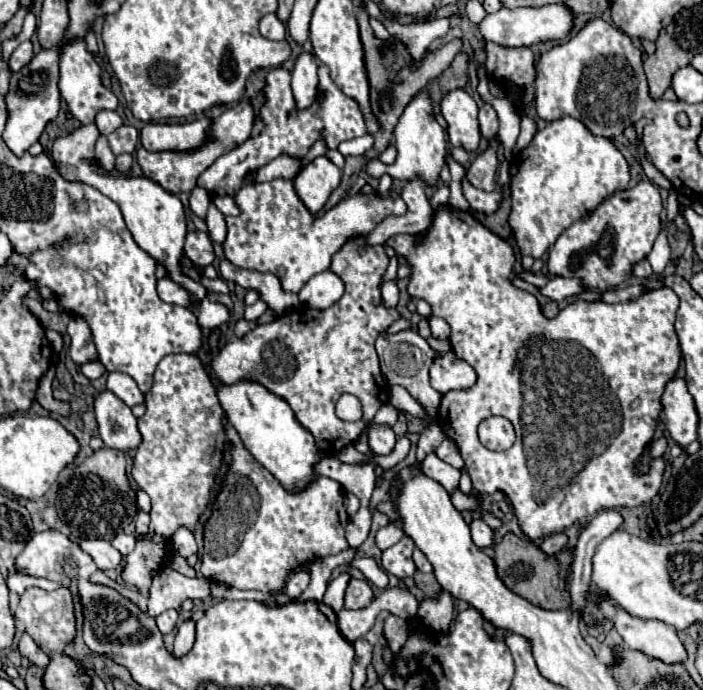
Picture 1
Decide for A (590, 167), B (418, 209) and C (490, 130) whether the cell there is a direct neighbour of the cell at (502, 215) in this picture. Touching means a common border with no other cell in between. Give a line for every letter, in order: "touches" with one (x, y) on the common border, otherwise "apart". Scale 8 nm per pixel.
A: touches (510, 213)
B: apart
C: apart

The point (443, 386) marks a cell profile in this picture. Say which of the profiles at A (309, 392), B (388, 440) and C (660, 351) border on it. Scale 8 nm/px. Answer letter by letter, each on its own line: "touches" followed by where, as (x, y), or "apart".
A: apart
B: apart
C: touches (471, 366)

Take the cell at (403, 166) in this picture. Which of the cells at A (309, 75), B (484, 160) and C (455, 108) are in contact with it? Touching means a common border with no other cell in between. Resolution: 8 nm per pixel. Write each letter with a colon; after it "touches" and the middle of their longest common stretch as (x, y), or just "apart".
A: apart
B: apart
C: touches (447, 137)

